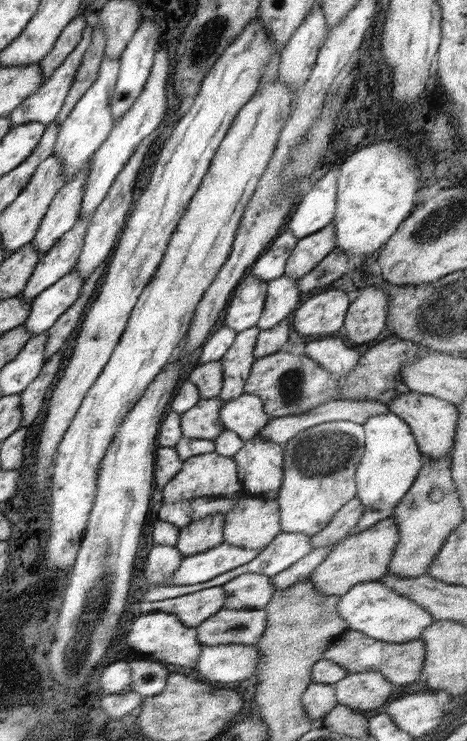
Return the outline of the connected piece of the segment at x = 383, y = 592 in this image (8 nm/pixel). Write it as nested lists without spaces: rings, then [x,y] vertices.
[[[381,581],[361,582],[353,586],[337,602],[340,619],[348,623],[348,629],[363,633],[366,637],[390,644],[404,644],[420,640],[424,630],[436,622],[424,607],[418,606],[404,595],[396,594]]]

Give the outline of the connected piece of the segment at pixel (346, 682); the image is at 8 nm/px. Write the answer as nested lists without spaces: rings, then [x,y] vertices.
[[[376,671],[349,672],[347,677],[333,685],[337,704],[349,706],[358,712],[376,710],[394,694],[392,682]]]

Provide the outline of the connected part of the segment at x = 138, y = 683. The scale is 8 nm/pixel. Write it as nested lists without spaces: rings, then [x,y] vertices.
[[[132,660],[129,664],[132,671],[132,691],[143,697],[153,697],[165,689],[168,667],[160,662],[150,660]]]

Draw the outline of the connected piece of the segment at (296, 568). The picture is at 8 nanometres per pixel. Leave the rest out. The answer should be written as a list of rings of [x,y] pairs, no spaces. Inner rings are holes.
[[[326,546],[321,548],[313,548],[313,550],[300,561],[292,564],[287,569],[284,569],[282,572],[271,576],[272,584],[274,588],[278,590],[284,590],[297,582],[302,580],[308,580],[312,571],[322,562],[324,558],[330,554],[334,546]]]

